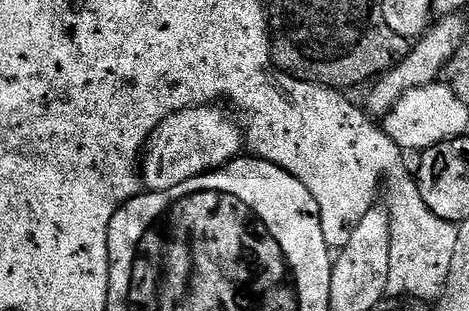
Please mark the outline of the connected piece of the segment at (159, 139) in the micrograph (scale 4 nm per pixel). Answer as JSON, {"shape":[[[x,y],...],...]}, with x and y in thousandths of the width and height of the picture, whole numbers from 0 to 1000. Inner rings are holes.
{"shape":[[[429,331],[365,363],[313,444],[303,482],[303,582],[335,611],[360,608],[429,556],[501,518],[516,492],[516,415],[452,338]]]}

